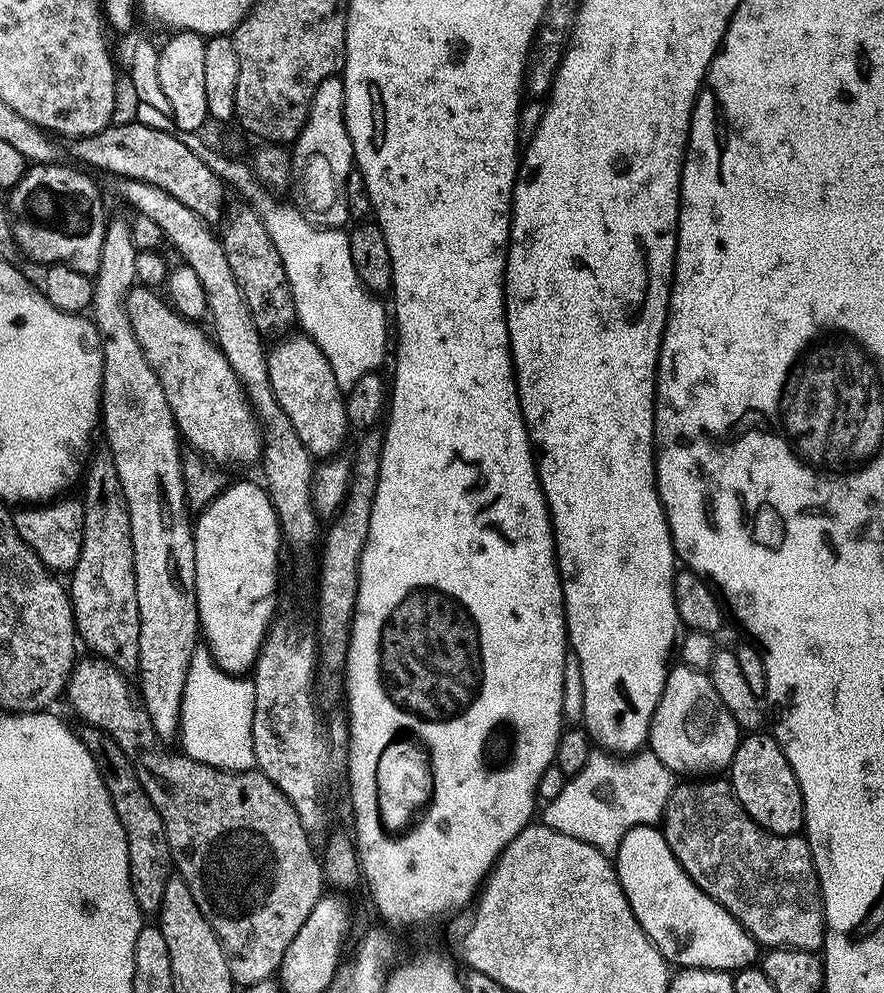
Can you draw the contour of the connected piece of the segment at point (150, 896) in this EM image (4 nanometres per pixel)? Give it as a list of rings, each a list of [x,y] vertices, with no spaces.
[[[108,737],[98,739],[98,746],[92,748],[94,758],[98,762],[98,770],[102,774],[102,782],[106,782],[106,790],[110,794],[110,802],[114,806],[114,814],[118,814],[118,822],[122,822],[122,830],[126,834],[128,847],[128,865],[130,866],[130,886],[134,890],[134,898],[138,902],[141,913],[159,913],[162,896],[166,894],[166,882],[174,875],[172,851],[166,838],[166,826],[158,814],[152,801],[152,792],[144,789],[140,781],[133,757],[117,746]]]

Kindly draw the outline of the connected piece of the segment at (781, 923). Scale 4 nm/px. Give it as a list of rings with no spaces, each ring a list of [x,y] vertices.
[[[692,778],[687,782],[680,782],[684,784],[677,783],[673,787],[670,798],[668,799],[668,805],[664,807],[662,831],[666,842],[670,846],[670,850],[674,854],[674,858],[682,866],[685,874],[707,896],[714,898],[714,902],[721,904],[755,938],[757,945],[763,946],[768,950],[773,948],[797,948],[798,950],[819,953],[824,946],[824,903],[820,897],[820,879],[816,877],[814,858],[812,857],[812,851],[810,850],[807,839],[800,834],[795,836],[776,836],[772,832],[767,832],[762,826],[758,826],[758,822],[751,820],[746,814],[744,807],[738,802],[731,783],[727,779],[720,779],[724,778]]]

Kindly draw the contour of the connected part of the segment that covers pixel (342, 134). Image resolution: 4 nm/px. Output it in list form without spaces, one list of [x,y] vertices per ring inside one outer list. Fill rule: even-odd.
[[[339,75],[326,78],[326,82],[318,86],[304,131],[293,143],[292,157],[296,207],[311,224],[343,227],[350,218],[346,182],[350,169],[355,165],[355,156],[346,130],[345,86]]]

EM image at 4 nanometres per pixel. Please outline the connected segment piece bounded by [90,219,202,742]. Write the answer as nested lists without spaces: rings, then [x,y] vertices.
[[[112,220],[107,221],[104,237],[102,238],[102,258],[98,270],[94,274],[92,286],[92,306],[90,309],[91,319],[94,321],[98,331],[100,331],[100,348],[104,352],[104,373],[100,383],[100,411],[102,413],[102,432],[108,439],[106,450],[114,458],[114,466],[118,466],[118,482],[122,482],[122,494],[126,494],[126,506],[130,514],[130,538],[134,546],[134,578],[136,579],[136,589],[138,590],[138,614],[140,615],[140,688],[138,684],[138,696],[142,701],[142,707],[150,714],[150,722],[154,726],[156,736],[161,742],[175,741],[180,735],[180,711],[182,710],[182,698],[184,697],[184,687],[186,686],[186,674],[190,666],[190,658],[198,651],[196,639],[201,639],[200,615],[196,605],[196,575],[194,574],[194,538],[192,530],[193,521],[188,520],[190,505],[184,497],[184,461],[182,459],[182,437],[176,427],[176,419],[170,410],[170,402],[166,402],[166,394],[162,390],[162,382],[158,382],[156,372],[148,365],[148,359],[144,357],[142,346],[138,346],[138,338],[134,338],[134,330],[130,326],[128,317],[127,298],[128,292],[137,283],[135,260],[138,249],[136,243],[132,241],[132,230],[129,221]]]

